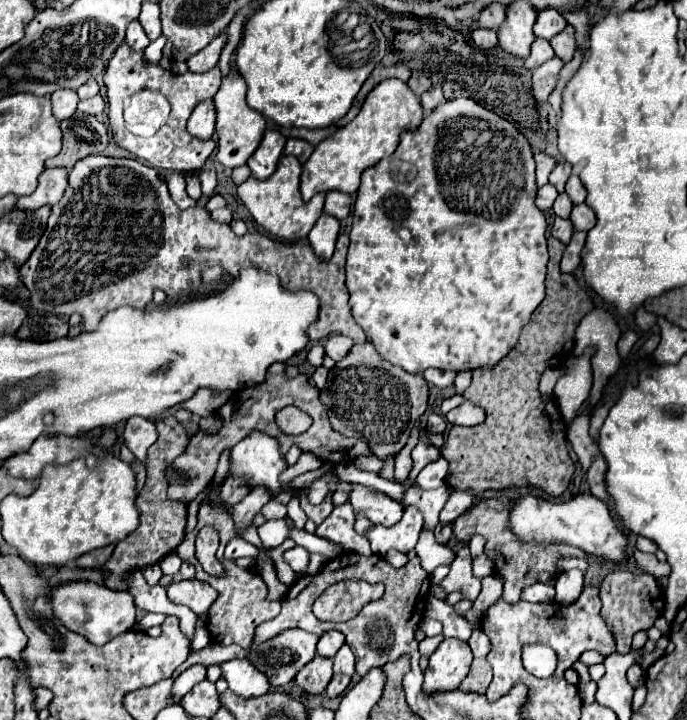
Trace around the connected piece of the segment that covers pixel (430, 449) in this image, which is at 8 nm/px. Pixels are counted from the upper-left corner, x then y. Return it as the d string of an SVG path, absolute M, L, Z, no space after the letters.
M419 441L412 450L411 457L413 460L413 469L410 472L410 481L412 483L412 487L419 488L416 483L416 477L420 470L422 470L422 468L429 462L437 460L440 457L440 452L438 448L428 445L423 441Z

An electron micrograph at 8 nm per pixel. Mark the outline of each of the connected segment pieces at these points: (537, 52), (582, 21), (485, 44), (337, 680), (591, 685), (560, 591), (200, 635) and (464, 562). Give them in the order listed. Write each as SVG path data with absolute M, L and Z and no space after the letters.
M536 38L534 44L532 44L532 52L530 52L530 56L526 58L524 66L526 66L526 68L536 68L536 66L552 60L554 56L556 56L556 54L554 54L550 42L548 42L548 40L542 40L542 38Z
M576 10L576 12L564 12L564 18L576 30L578 48L582 52L586 52L586 42L588 42L588 34L590 34L590 14L586 10Z
M478 28L472 32L472 40L478 48L494 48L498 44L498 38L496 38L496 32L494 30L486 30L486 28Z
M336 674L336 676L330 680L330 684L328 684L328 688L326 688L326 694L328 694L330 698L336 698L336 696L340 696L340 694L348 688L348 684L350 684L350 676Z
M590 680L590 682L580 682L578 684L578 694L582 698L584 704L592 704L596 702L596 682Z
M568 570L562 572L556 580L556 602L560 604L570 604L582 594L584 588L584 572L580 570Z
M196 622L196 636L194 636L194 642L192 642L192 648L200 650L204 646L208 646L212 642L212 636L208 634L208 628L200 622Z
M460 546L456 560L450 564L448 576L440 582L446 592L460 592L464 600L476 600L480 594L480 580L472 574L472 558L468 546Z

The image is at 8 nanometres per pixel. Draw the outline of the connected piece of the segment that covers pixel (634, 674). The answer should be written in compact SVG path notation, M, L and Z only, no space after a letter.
M634 664L634 666L628 670L628 680L630 680L630 684L632 684L634 688L642 686L642 684L644 684L644 678L646 678L646 672L644 672L638 664Z

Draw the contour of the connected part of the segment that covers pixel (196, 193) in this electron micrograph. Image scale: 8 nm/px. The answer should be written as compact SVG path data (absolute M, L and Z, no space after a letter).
M186 174L186 182L188 182L188 194L192 198L200 198L202 196L202 184L200 184L200 178L196 174Z

